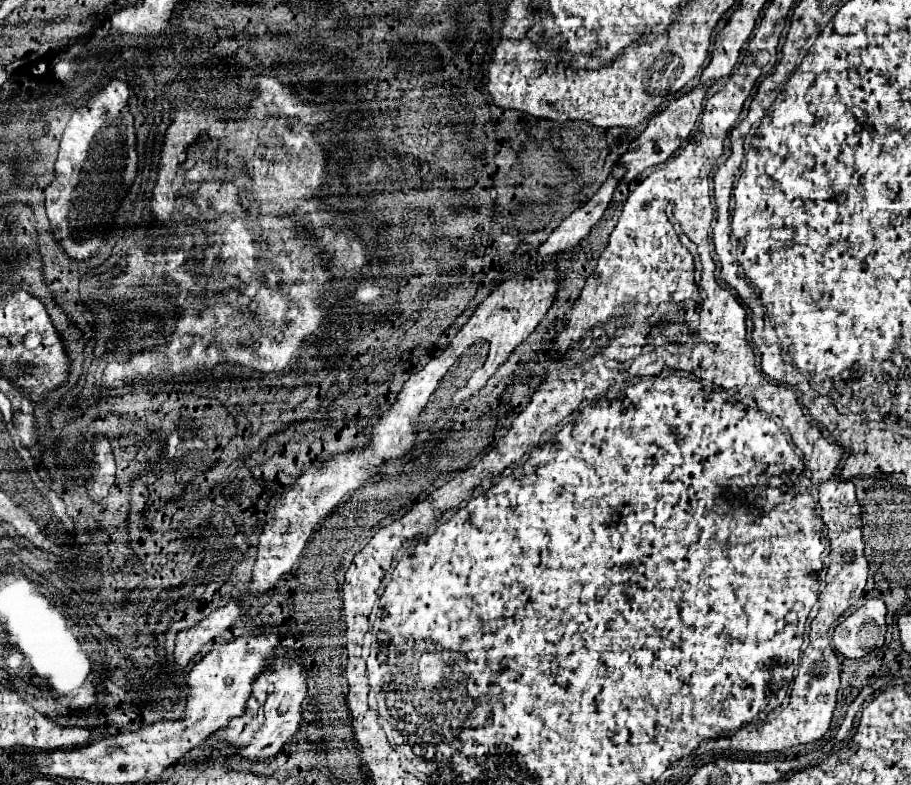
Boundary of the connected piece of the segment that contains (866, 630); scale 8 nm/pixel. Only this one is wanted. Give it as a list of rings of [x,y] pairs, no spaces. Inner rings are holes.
[[[872,598],[846,616],[832,634],[834,648],[850,658],[858,660],[872,650],[882,648],[886,634],[886,606],[882,600]]]

